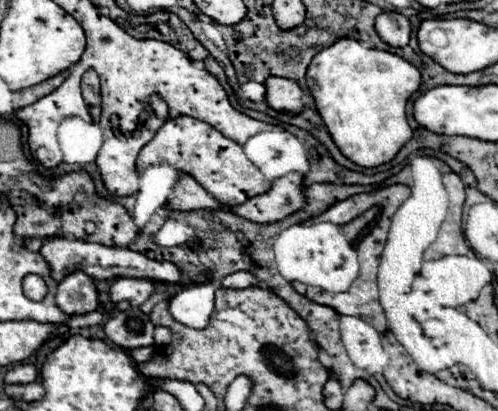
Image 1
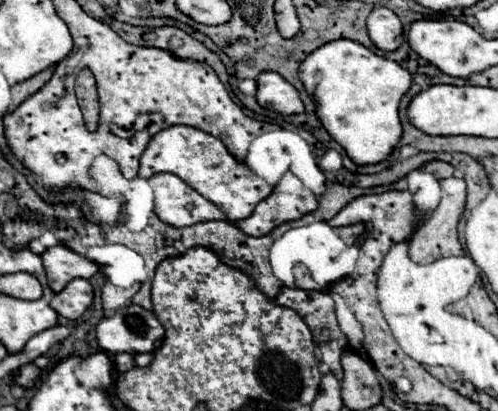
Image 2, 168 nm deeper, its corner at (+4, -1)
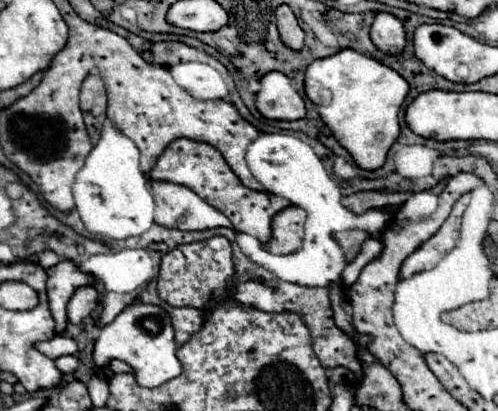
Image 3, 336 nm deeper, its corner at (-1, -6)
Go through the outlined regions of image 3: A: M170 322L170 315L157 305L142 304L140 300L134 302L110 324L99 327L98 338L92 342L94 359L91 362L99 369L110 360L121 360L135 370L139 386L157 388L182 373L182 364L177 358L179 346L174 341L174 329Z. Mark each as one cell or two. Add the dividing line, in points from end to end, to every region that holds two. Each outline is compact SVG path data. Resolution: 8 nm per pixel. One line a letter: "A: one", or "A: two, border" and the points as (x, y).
A: one

